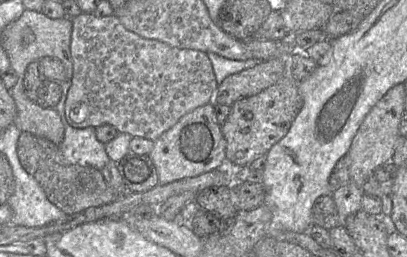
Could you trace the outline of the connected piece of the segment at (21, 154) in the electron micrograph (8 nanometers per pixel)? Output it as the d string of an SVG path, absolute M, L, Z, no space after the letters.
M21 132L17 141L17 154L22 166L39 181L50 202L67 215L109 204L120 196L119 192L106 183L100 170L69 163L64 159L58 145L46 138Z

